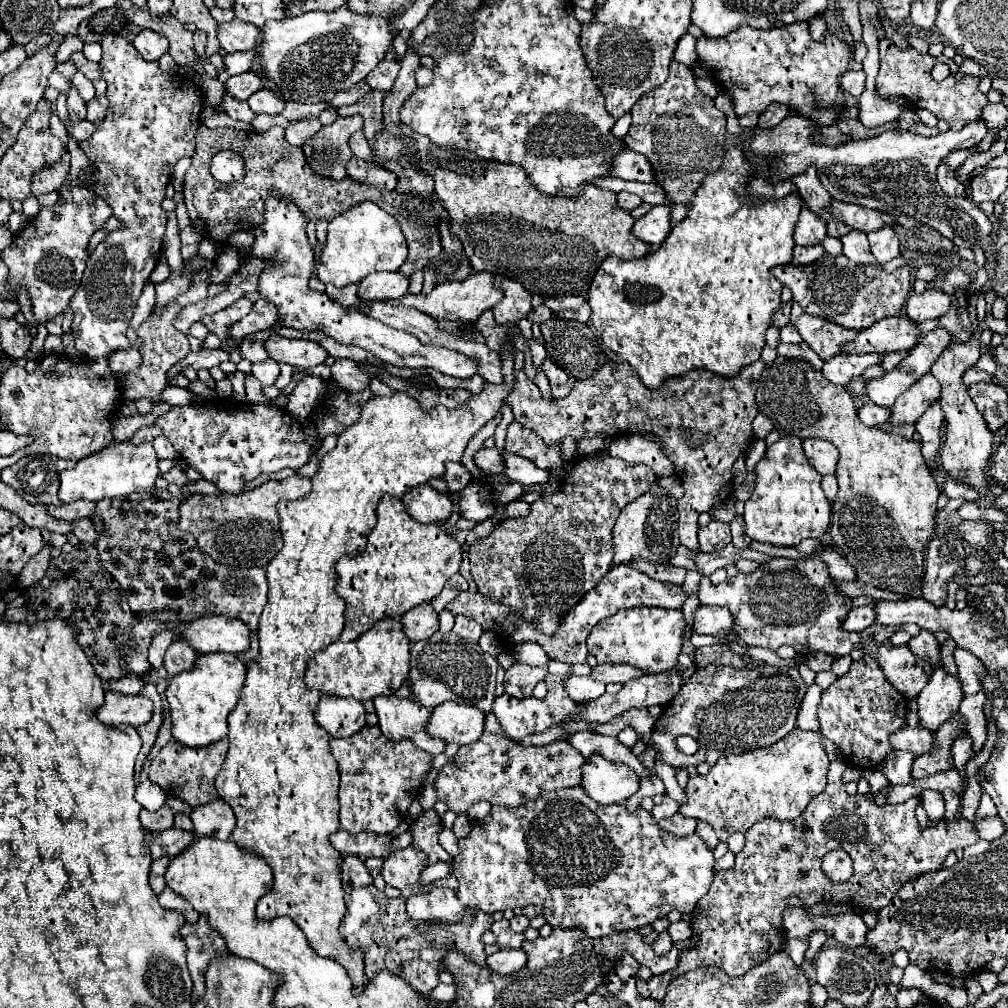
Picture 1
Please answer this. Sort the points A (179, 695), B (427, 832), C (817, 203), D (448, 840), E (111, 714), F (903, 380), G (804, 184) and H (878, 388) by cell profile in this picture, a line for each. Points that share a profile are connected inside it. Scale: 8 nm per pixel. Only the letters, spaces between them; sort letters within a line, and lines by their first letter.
A
B
C G
D
E
F H

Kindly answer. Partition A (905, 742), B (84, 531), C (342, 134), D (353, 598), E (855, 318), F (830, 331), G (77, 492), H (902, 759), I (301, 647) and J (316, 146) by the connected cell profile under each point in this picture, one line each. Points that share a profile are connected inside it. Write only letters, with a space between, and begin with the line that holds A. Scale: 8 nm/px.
A
B
C J
D
E
F
G
H
I

